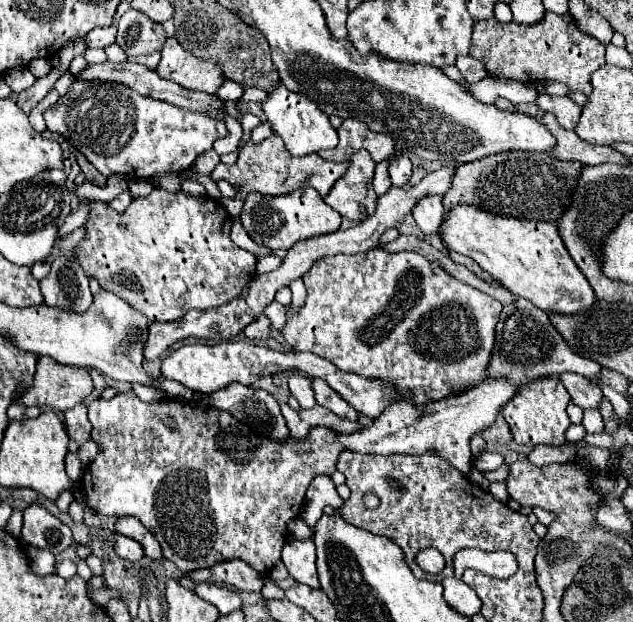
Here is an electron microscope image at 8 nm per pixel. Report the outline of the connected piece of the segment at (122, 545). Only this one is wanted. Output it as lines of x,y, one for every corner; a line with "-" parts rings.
118,533
114,535
114,551
116,551
118,557
128,559
128,561
140,561
144,557
138,541
134,541
130,537
124,537
124,535
118,535

